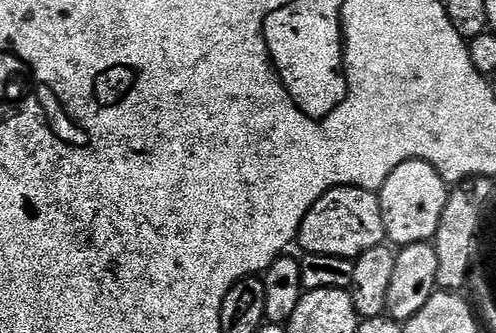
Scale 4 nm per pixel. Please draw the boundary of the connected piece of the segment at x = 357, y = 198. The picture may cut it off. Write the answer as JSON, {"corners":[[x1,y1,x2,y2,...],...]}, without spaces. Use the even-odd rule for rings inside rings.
{"corners":[[338,186,325,192,321,200,309,208,299,229,297,246,303,254,324,254,354,260,369,252,369,248,384,245,386,236,378,193,356,186]]}

